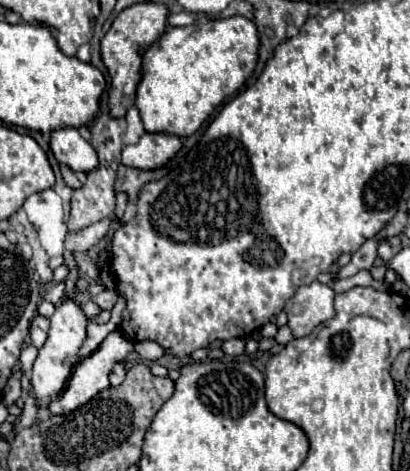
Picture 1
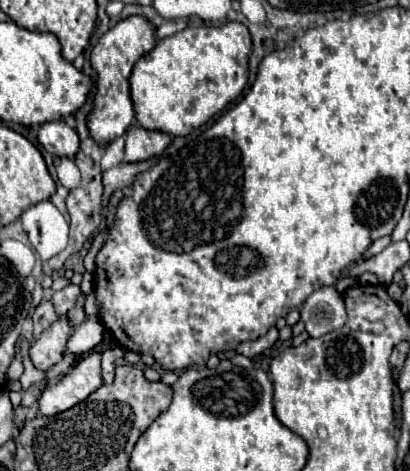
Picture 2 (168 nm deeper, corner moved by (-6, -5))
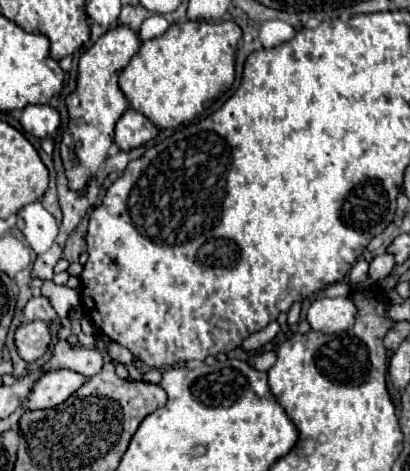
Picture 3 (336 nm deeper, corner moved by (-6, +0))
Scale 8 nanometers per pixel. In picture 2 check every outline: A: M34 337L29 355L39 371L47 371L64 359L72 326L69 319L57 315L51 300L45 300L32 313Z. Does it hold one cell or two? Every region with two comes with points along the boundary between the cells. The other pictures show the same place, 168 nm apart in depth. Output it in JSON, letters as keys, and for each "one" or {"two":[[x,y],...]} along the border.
{"A":{"two":[[60,317],[46,328],[33,340]]}}

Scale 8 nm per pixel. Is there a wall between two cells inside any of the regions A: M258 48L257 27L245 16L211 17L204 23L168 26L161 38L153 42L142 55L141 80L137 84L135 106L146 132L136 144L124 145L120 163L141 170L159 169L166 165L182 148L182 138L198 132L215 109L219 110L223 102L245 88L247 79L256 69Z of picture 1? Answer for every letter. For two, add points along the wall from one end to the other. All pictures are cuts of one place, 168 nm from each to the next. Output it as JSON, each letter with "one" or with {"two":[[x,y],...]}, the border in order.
{"A":{"two":[[146,132],[173,133],[180,139]]}}

